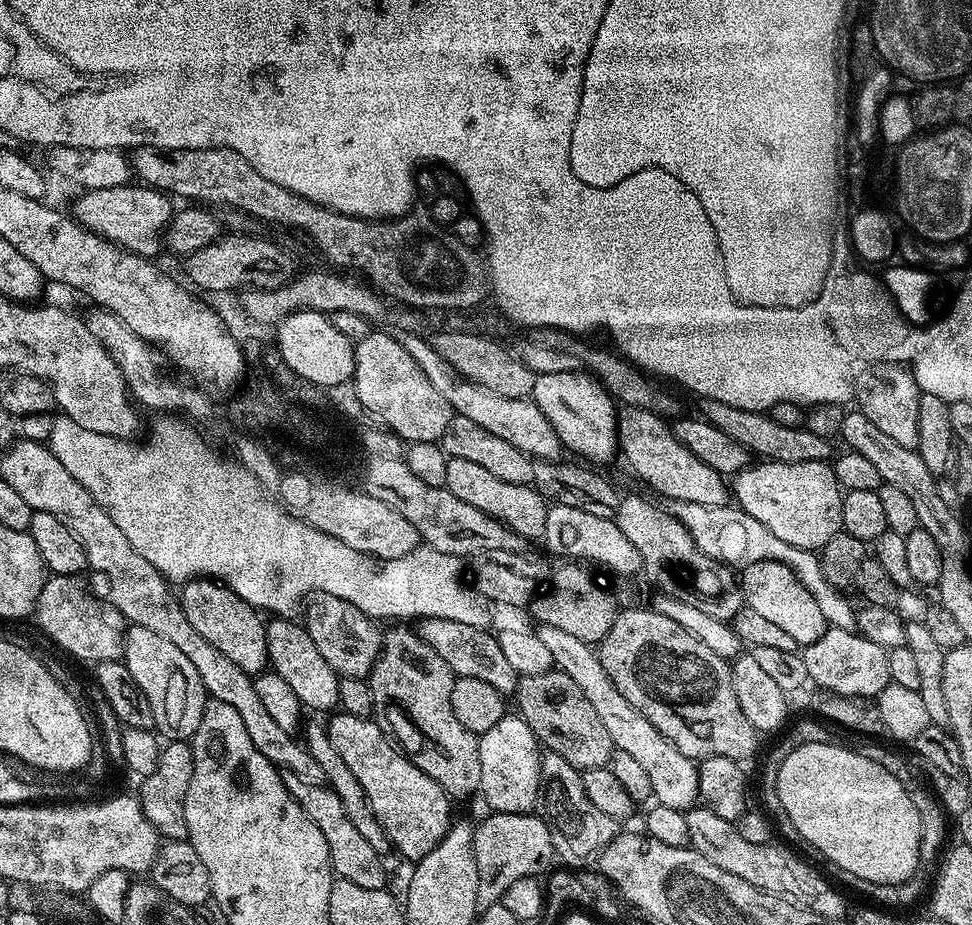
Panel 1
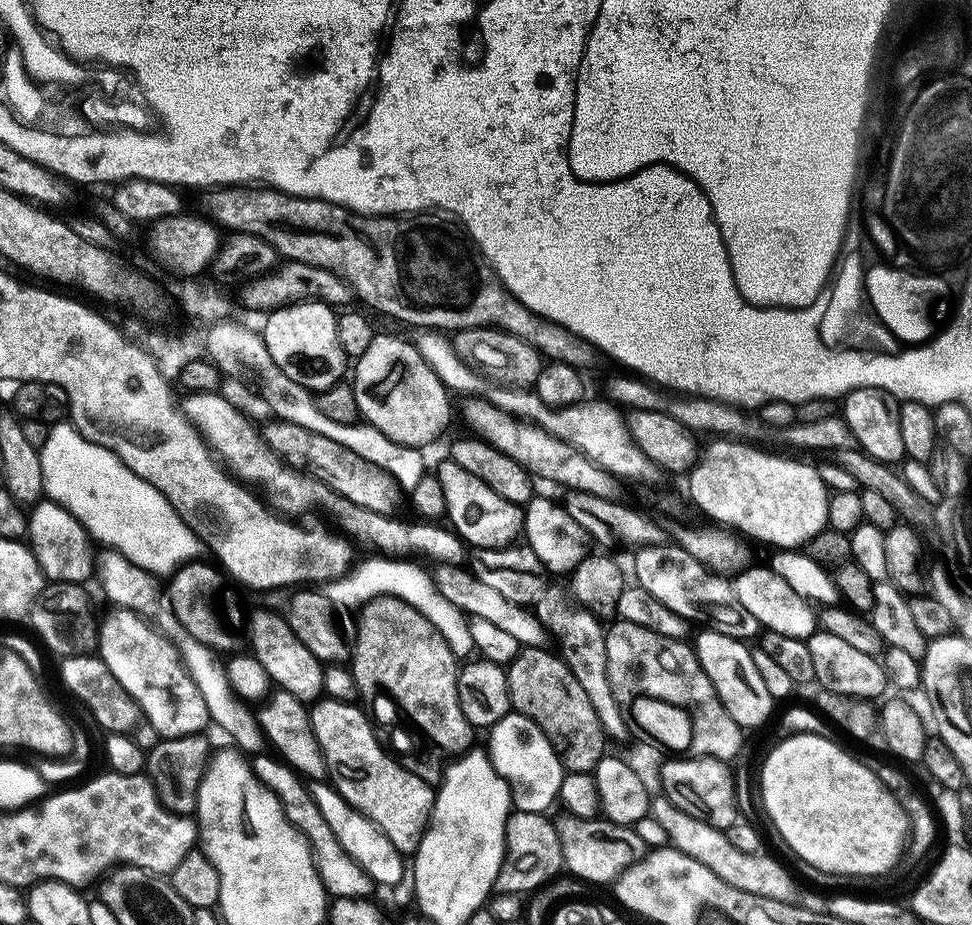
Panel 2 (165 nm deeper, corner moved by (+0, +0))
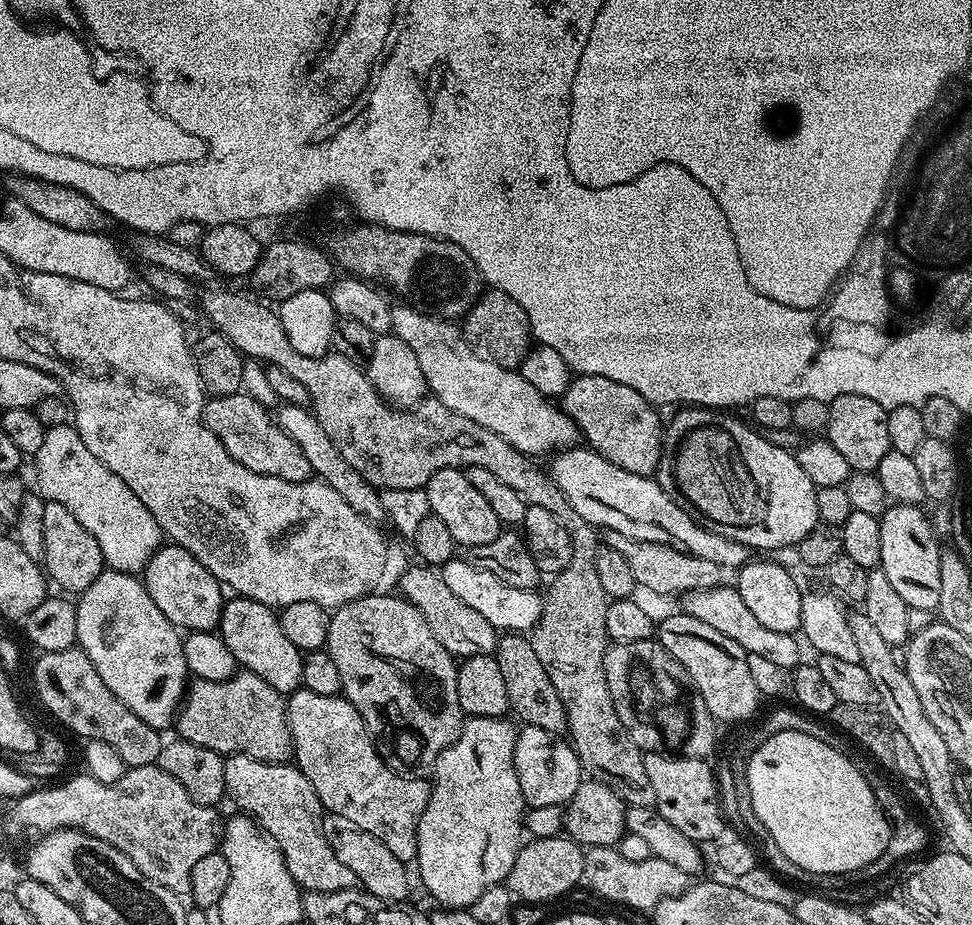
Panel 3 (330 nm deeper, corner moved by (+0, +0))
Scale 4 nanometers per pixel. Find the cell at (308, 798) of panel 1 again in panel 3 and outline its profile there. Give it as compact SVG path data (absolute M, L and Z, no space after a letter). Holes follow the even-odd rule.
M232 754L224 761L224 773L227 799L232 799L243 815L251 816L280 847L286 870L290 870L294 882L304 892L337 892L357 887L354 870L342 866L338 854L334 854L330 842L326 842L322 830L324 807L318 794L314 794L314 786L310 786L306 774L302 774L295 763L275 764Z

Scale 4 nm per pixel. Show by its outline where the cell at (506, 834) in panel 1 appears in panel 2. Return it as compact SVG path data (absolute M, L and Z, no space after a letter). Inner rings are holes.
M513 811L509 816L504 835L504 864L496 879L496 892L531 894L561 875L564 868L562 846L558 840L556 825L548 818L538 812Z

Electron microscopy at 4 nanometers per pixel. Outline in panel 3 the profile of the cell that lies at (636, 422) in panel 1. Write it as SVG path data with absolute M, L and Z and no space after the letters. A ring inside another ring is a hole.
M396 306L392 310L391 335L402 338L402 342L406 342L410 350L414 350L419 364L422 365L428 391L442 402L442 406L470 418L470 422L478 422L478 426L486 426L486 430L494 430L498 438L506 438L506 442L510 442L510 446L514 446L518 451L533 458L540 458L543 452L552 454L557 450L575 448L581 443L580 429L567 416L563 407L556 405L555 408L552 405L555 403L550 402L549 397L538 394L538 390L534 390L534 386L530 386L530 382L526 382L526 378L522 378L519 371L498 366L498 362L489 360L473 348L453 321L428 316L411 306Z

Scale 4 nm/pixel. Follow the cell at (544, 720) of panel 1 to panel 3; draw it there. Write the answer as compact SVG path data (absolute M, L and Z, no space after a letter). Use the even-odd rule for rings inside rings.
M524 634L501 635L497 639L494 655L502 670L502 679L506 682L506 698L511 715L524 726L538 726L538 730L553 734L567 733L568 719L562 698L558 698L558 690L554 690L550 674L546 674L542 662L538 662L531 639Z

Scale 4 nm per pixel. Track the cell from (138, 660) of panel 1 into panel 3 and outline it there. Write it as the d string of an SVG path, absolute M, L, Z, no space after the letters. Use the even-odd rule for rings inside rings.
M105 570L102 574L98 574L98 578L94 578L94 582L90 582L90 586L86 586L84 592L79 593L78 599L75 601L75 606L76 617L78 618L78 634L76 635L77 645L90 658L90 662L94 662L94 670L98 670L102 682L106 682L106 686L110 686L110 690L115 696L117 696L123 704L130 706L130 710L134 710L134 714L138 714L138 718L142 718L142 722L146 722L151 728L157 730L164 730L167 724L169 727L178 715L178 709L190 683L190 673L186 666L184 642L181 633L178 631L176 625L170 622L170 618L166 618L166 614L162 614L162 610L158 610L158 606L154 606L154 598L150 598L150 594L146 590L143 579L141 579L139 575L131 572Z

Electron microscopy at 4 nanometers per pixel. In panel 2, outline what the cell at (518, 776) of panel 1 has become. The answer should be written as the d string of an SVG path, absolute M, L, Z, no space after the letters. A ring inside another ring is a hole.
M511 711L492 725L487 736L486 751L494 770L498 770L512 791L515 811L547 813L547 808L557 803L566 769L554 746L550 746L546 734L542 734L540 727L521 712Z

